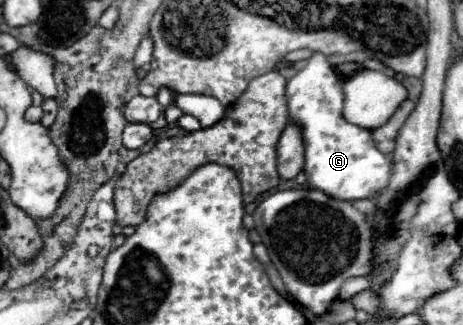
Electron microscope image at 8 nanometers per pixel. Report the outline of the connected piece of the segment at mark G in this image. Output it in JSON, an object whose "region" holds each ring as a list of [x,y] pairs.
{"region":[[[314,53],[308,59],[306,67],[298,71],[292,79],[288,79],[286,97],[290,121],[296,123],[302,131],[306,149],[304,173],[308,177],[310,187],[320,189],[336,199],[354,201],[354,199],[370,199],[382,187],[388,185],[392,163],[384,153],[376,149],[372,131],[352,125],[342,117],[344,105],[342,79],[336,75],[326,55]]]}

